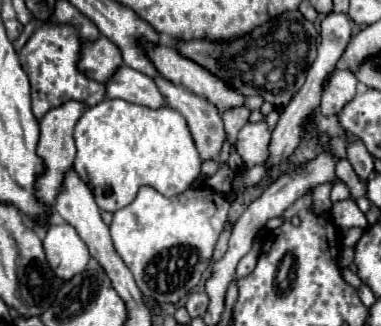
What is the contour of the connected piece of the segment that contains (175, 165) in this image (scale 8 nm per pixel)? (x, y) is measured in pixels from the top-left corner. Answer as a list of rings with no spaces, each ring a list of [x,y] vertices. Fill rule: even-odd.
[[[102,100],[100,104],[90,106],[82,114],[74,130],[74,140],[76,140],[76,150],[78,150],[76,160],[74,160],[74,170],[90,186],[100,210],[116,212],[128,206],[134,200],[140,186],[150,186],[164,196],[182,194],[184,190],[192,186],[192,182],[200,174],[202,160],[194,146],[188,124],[184,116],[170,106],[148,108],[140,104],[130,104],[126,100]]]

